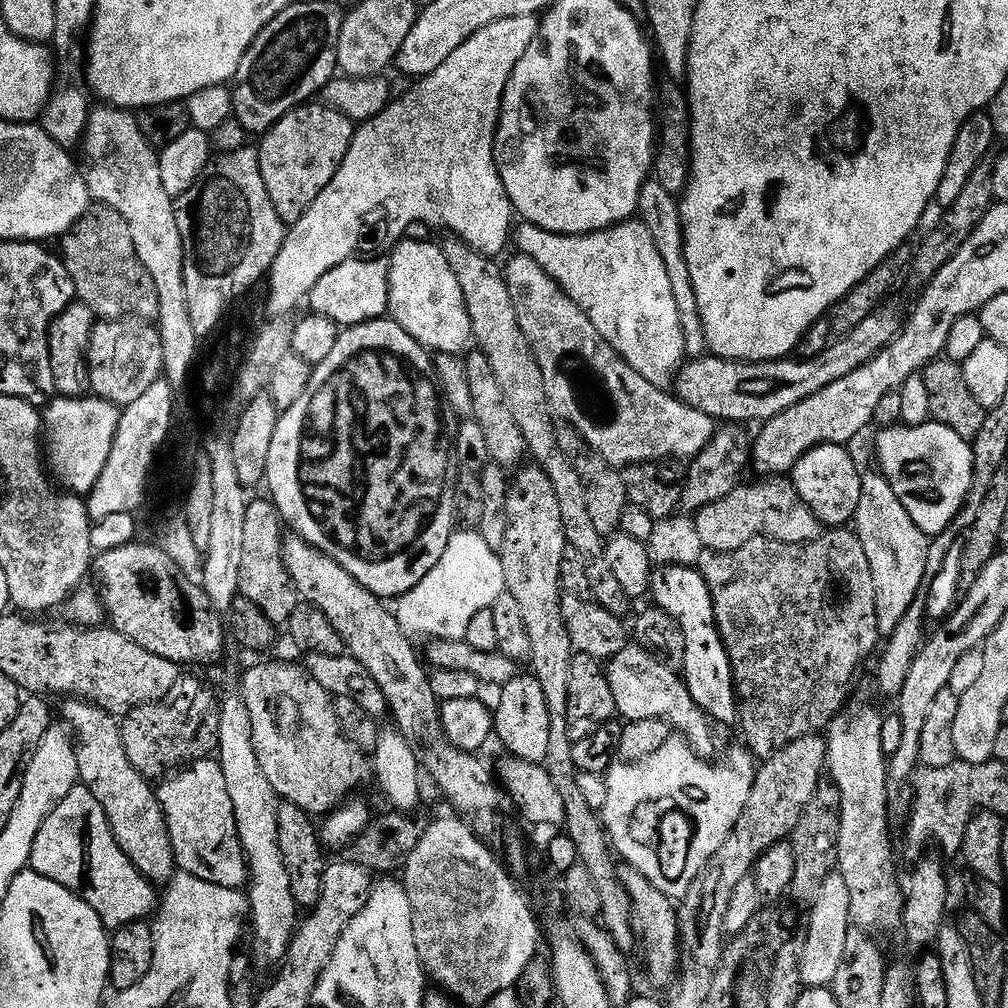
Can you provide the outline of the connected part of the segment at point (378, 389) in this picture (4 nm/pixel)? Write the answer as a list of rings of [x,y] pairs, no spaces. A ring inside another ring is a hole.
[[[381,318],[378,320],[370,320],[366,324],[357,324],[348,326],[341,331],[338,342],[334,345],[334,351],[326,358],[326,362],[315,365],[312,369],[312,381],[306,390],[307,396],[312,396],[312,428],[308,428],[308,444],[304,444],[304,456],[308,456],[308,472],[304,472],[304,480],[312,480],[312,472],[320,472],[320,476],[324,476],[324,480],[328,480],[328,488],[336,488],[336,500],[332,500],[332,504],[328,504],[328,508],[332,508],[332,512],[356,512],[356,516],[360,516],[360,512],[364,512],[364,528],[344,528],[344,536],[332,536],[332,544],[344,544],[344,548],[348,548],[348,544],[352,544],[352,552],[336,552],[336,556],[340,556],[340,565],[348,573],[353,576],[357,582],[366,590],[370,590],[374,595],[381,598],[399,598],[405,596],[410,590],[414,590],[417,580],[421,580],[426,574],[430,574],[430,570],[434,570],[434,566],[438,566],[438,558],[442,558],[442,554],[446,554],[446,546],[450,542],[452,533],[457,527],[456,512],[452,509],[452,496],[448,493],[448,460],[450,464],[450,440],[444,437],[444,424],[440,421],[440,404],[442,408],[442,396],[438,391],[438,384],[433,379],[434,360],[430,355],[429,349],[423,348],[416,339],[413,338],[406,330],[402,330],[402,326],[398,326],[395,320],[391,318]],[[388,408],[392,408],[392,416],[396,416],[396,420],[400,420],[400,432],[388,432]]]

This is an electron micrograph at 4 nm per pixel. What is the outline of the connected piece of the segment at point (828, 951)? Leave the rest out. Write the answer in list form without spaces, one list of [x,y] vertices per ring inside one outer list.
[[[839,874],[828,876],[812,901],[812,911],[806,920],[800,961],[801,985],[809,988],[827,988],[831,985],[834,974],[838,974],[838,966],[842,966],[842,954],[846,954],[846,938],[851,924],[850,890]]]

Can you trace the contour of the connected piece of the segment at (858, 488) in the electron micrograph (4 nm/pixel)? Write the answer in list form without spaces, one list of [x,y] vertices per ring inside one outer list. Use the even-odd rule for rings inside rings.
[[[819,444],[793,466],[790,479],[798,490],[802,502],[814,510],[824,526],[848,526],[855,521],[858,502],[862,494],[862,468],[843,444]]]

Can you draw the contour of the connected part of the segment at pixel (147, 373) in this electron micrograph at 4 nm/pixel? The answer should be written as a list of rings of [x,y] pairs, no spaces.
[[[125,318],[97,323],[92,331],[88,351],[92,392],[101,400],[117,406],[138,402],[150,386],[161,383],[164,375],[164,355],[159,327],[155,323]]]

